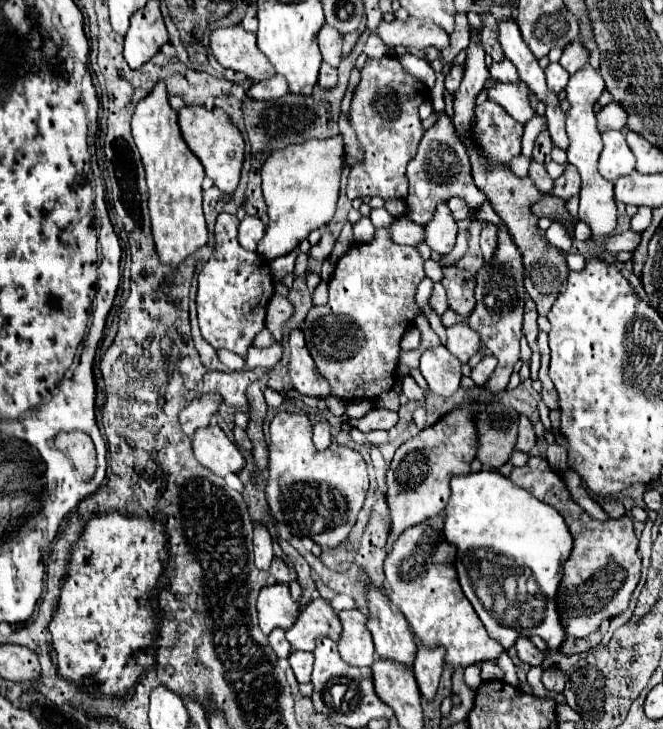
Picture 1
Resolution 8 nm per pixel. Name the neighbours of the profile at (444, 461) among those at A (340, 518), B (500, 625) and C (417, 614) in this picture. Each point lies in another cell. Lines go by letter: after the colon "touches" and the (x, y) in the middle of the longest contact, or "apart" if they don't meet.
A: apart
B: touches (449, 488)
C: touches (419, 524)

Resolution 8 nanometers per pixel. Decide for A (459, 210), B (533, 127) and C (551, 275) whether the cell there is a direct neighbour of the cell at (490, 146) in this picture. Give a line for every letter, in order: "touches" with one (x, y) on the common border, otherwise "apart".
A: apart
B: touches (521, 139)
C: touches (482, 162)

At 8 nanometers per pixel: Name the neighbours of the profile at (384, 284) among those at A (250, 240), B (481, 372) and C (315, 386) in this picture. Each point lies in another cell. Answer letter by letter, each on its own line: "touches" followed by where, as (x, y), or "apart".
A: apart
B: apart
C: touches (314, 361)

